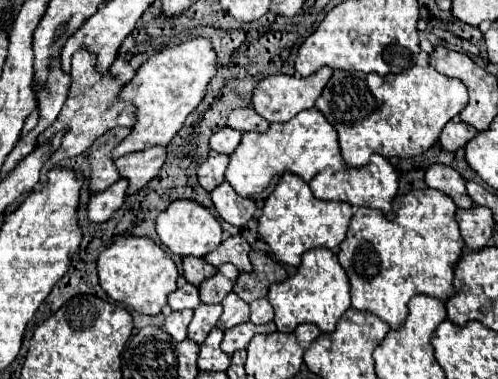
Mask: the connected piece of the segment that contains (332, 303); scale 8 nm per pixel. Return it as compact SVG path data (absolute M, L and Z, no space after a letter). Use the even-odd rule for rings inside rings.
M312 249L302 257L302 263L294 277L284 283L274 283L268 293L268 301L274 307L274 323L278 331L294 331L302 323L314 323L324 333L332 333L336 321L350 309L350 285L346 273L342 271L338 257L330 249Z

